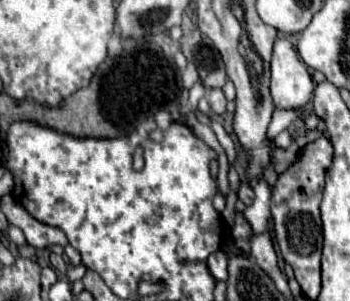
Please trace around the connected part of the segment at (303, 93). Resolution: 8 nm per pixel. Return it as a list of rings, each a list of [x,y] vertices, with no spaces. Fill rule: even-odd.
[[[280,38],[274,44],[270,74],[270,94],[276,108],[304,108],[310,102],[314,82],[308,66],[286,38]]]

